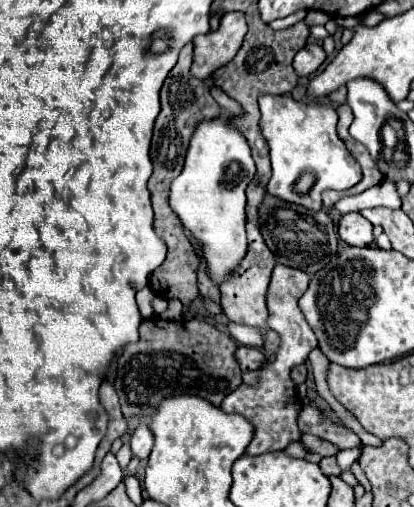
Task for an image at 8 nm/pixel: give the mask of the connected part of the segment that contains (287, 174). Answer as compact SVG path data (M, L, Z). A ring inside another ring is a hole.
M260 95L258 103L262 111L260 127L262 135L270 145L272 159L272 179L266 187L268 193L274 193L274 197L282 197L284 201L318 211L322 207L320 195L324 189L350 189L362 179L360 165L336 133L338 113L332 105L308 105L292 99L290 95ZM302 173L312 173L316 177L314 187L306 195L298 195L294 191L294 183Z

